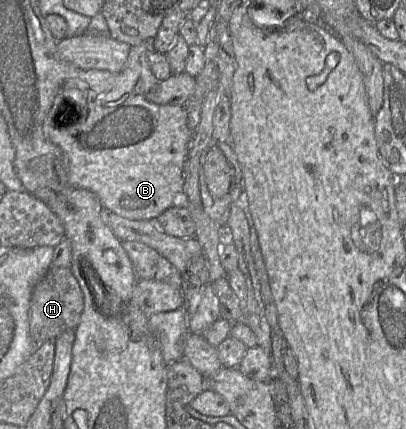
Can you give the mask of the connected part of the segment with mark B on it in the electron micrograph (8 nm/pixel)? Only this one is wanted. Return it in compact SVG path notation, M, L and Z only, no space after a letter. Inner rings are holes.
M151 42L132 47L126 66L117 76L115 86L97 99L89 99L89 104L64 104L67 100L58 96L50 106L43 123L45 137L59 147L68 158L68 183L73 187L93 192L105 209L130 220L156 220L174 205L187 205L188 199L182 191L186 160L194 134L188 126L185 107L159 105L148 99L151 90L159 83L148 61L151 50ZM63 105L70 106L63 110L65 118L75 107L78 108L77 114L68 121L57 119Z

